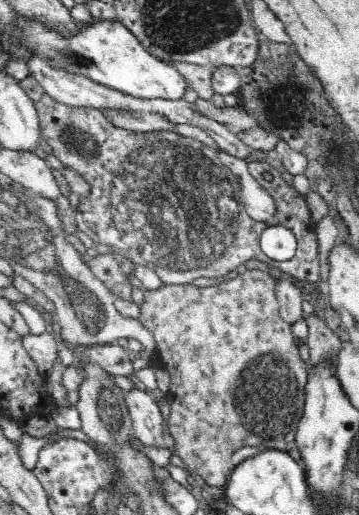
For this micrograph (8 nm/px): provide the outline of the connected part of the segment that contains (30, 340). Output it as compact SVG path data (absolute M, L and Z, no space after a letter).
M47 332L40 335L28 334L23 337L22 345L30 358L36 362L38 370L48 378L57 362L58 351L61 348L54 340L54 336Z

